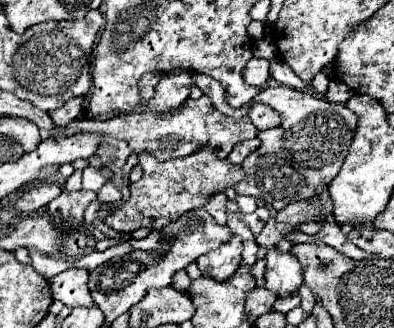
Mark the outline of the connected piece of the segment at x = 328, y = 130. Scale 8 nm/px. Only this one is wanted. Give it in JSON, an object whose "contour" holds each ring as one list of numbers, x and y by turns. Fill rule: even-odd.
{"contour":[[194,73,192,78,194,84,211,99,214,107,226,116,241,118,247,115,251,105,257,102,272,106,278,114,284,116,282,126,258,132,262,144,256,152,252,152,242,162,248,180,242,180,236,186,238,194,254,196,256,200,266,202,274,210,280,210,290,202,312,198,318,186,330,182,342,168,346,150,350,148,358,124,358,116,344,104,334,104,328,102,326,98,314,98,310,92,278,86,278,88,264,88,251,104,235,109,224,101,226,97,224,88,217,80,201,73],[266,160,274,160,274,162,266,162]]}

